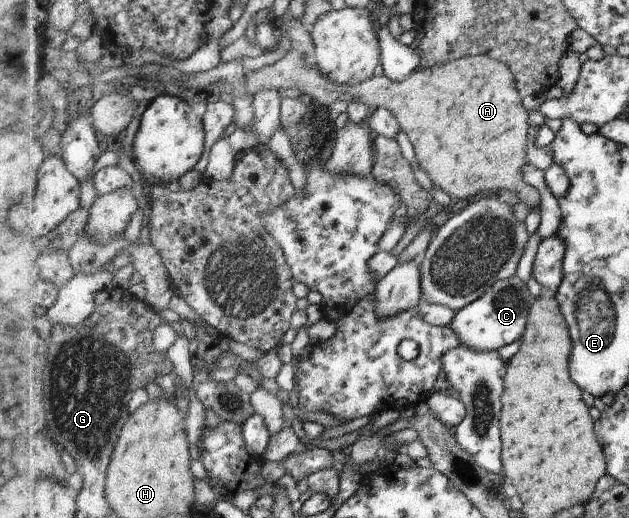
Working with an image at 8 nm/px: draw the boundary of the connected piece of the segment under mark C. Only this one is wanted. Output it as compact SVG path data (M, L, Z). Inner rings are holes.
M517 275L497 283L474 303L456 313L449 327L459 337L460 344L481 352L498 350L522 339L527 330L535 297Z

